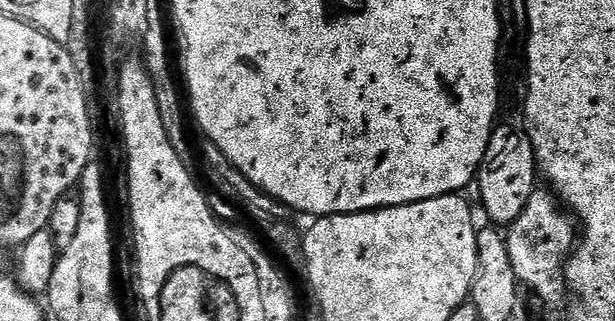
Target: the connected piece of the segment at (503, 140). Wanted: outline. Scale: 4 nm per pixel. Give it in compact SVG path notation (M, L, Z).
M497 126L476 178L476 189L480 191L484 211L492 220L489 222L498 227L508 227L518 219L538 187L536 179L536 154L528 135L521 130L518 132L510 127Z

